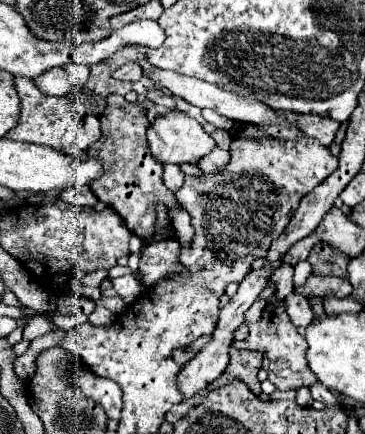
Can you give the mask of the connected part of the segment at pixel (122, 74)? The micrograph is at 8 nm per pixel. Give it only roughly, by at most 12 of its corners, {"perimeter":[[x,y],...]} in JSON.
{"perimeter":[[128,61],[112,73],[114,79],[134,83],[142,79],[138,61]]}

